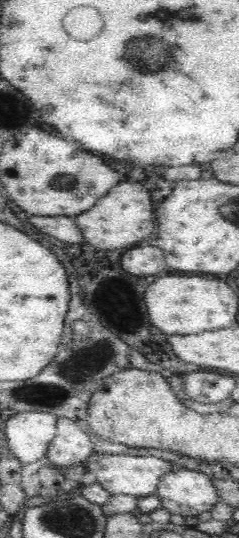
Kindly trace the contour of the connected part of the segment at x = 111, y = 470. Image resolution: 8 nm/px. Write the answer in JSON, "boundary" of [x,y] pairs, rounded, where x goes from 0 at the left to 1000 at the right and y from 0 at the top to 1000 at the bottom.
{"boundary":[[[389,842],[351,861],[360,862],[364,857],[372,857],[372,864],[364,864],[356,879],[389,879],[397,894],[439,907],[448,914],[565,922],[569,926],[649,918],[674,883],[741,872],[715,859],[649,848],[598,849],[490,842],[481,846],[464,842]]]}

